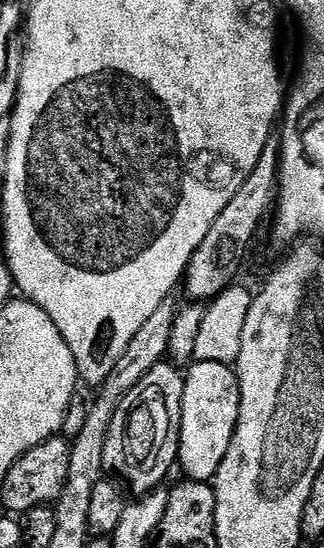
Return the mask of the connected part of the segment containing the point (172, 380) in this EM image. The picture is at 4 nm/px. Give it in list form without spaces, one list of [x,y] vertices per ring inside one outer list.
[[[163,363],[152,367],[152,371],[148,371],[118,405],[104,443],[102,472],[127,494],[134,493],[130,495],[139,498],[159,488],[170,468],[178,465],[183,395],[184,377],[179,366]]]

